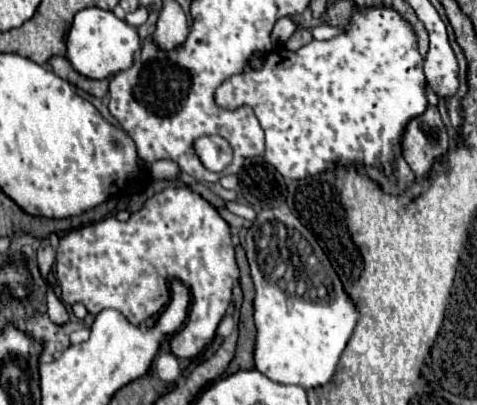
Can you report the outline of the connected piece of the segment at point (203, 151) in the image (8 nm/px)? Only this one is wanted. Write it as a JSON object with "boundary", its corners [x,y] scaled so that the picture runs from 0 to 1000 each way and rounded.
{"boundary":[[[449,333],[449,338],[419,338],[411,348],[411,378],[423,393],[428,412],[440,422],[461,427],[470,412],[486,398],[486,373],[474,343]]]}

